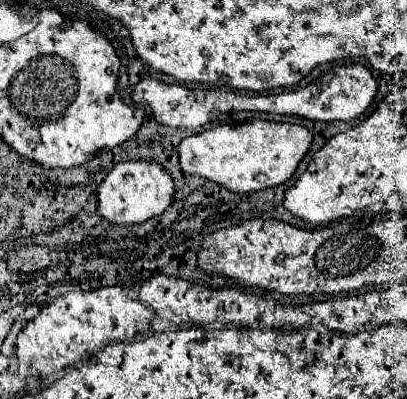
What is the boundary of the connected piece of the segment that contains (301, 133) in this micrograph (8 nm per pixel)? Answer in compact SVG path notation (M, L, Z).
M254 118L234 125L218 125L183 138L177 150L185 174L195 174L231 192L245 194L287 182L311 148L311 140L313 136L305 126Z

